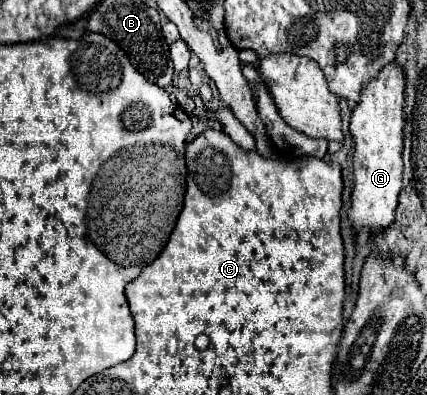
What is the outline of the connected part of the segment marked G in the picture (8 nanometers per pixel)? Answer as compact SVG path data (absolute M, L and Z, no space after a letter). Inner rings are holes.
M393 59L379 71L375 79L369 79L363 85L361 99L353 109L349 131L355 139L353 153L353 175L355 187L351 195L349 219L355 231L369 227L371 233L379 233L395 219L397 197L401 191L401 173L403 173L403 101L405 101L405 71Z

